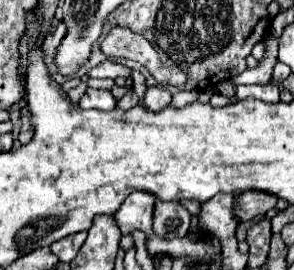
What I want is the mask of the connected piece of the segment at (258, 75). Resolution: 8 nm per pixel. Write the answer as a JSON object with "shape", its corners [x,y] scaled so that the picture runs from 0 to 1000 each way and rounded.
{"shape":[[[922,133],[901,148],[901,207],[888,215],[881,244],[840,252],[827,274],[799,281],[786,296],[786,311],[813,319],[813,311],[908,311],[908,304],[922,304],[922,267],[929,267],[935,230],[942,230],[942,141]]]}

